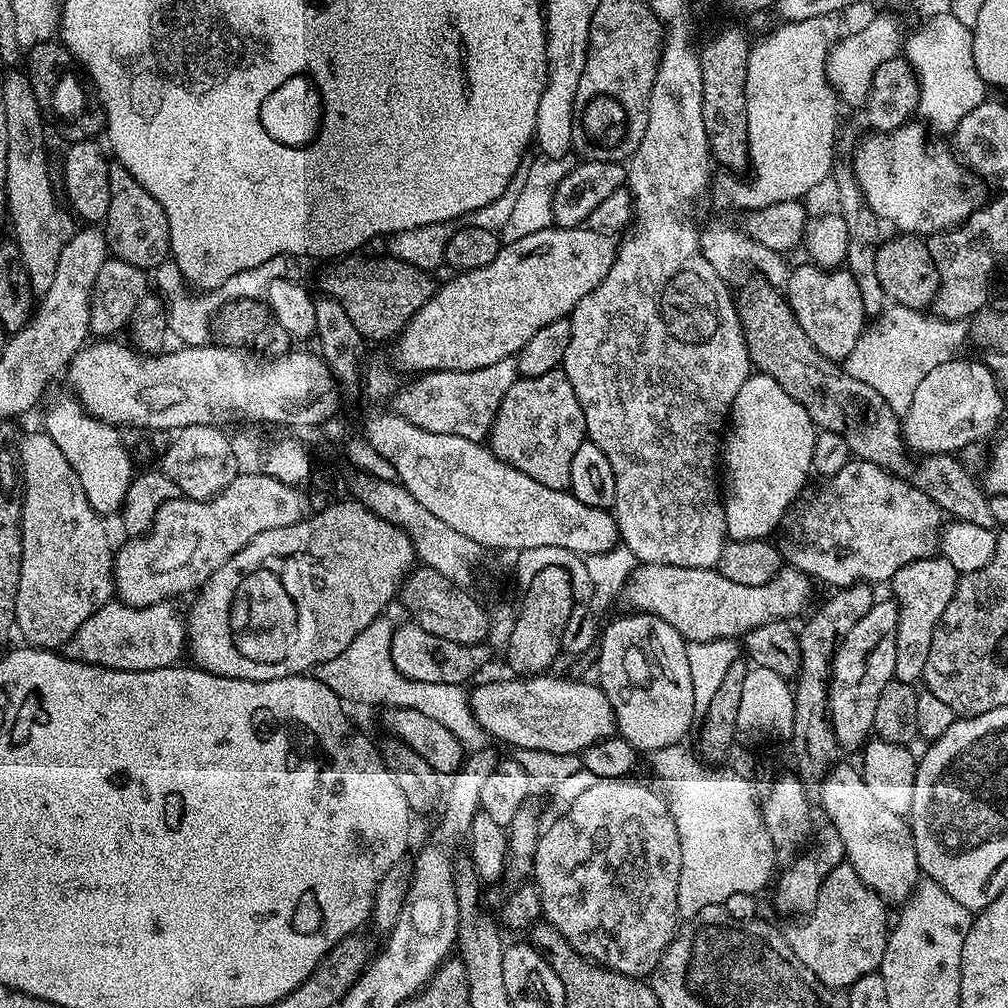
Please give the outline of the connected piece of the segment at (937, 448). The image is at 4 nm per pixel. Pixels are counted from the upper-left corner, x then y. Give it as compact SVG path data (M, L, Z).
M955 358L935 366L926 378L918 385L910 408L902 416L902 432L905 445L912 451L920 452L922 456L934 454L954 454L968 444L980 439L985 433L990 433L996 426L996 419L1004 412L1005 393L1001 392L996 376L988 368L983 359L962 360Z

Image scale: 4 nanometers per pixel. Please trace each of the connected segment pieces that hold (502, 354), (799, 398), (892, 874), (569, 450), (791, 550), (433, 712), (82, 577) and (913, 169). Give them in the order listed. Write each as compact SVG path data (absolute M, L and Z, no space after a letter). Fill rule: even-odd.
M551 226L538 230L537 233L529 234L526 238L519 239L518 242L504 244L497 257L483 268L470 270L469 272L461 271L459 274L452 276L454 277L453 280L446 281L441 288L439 285L433 291L431 298L426 302L426 306L422 306L422 310L418 310L418 314L414 314L414 318L410 318L408 325L400 331L399 336L395 337L394 345L396 344L396 349L392 352L393 358L396 359L397 365L395 364L395 367L397 369L405 368L406 371L412 372L411 374L469 372L470 370L478 370L482 366L494 366L494 362L513 359L516 353L522 350L522 346L526 346L526 342L530 342L530 338L534 338L534 334L538 334L538 330L542 330L542 326L550 326L550 322L558 322L571 317L574 306L578 306L578 302L582 302L582 298L586 298L586 294L590 294L590 290L594 290L594 286L598 286L598 282L602 282L602 278L606 278L610 266L616 261L617 247L617 241L609 233L595 232L593 228L587 226L578 228Z
M762 278L753 279L749 288L738 292L738 311L740 329L744 331L744 341L748 347L748 356L757 373L774 378L794 402L808 402L806 414L810 414L813 424L818 420L844 420L846 406L850 402L850 414L854 414L854 404L858 404L858 416L850 420L893 420L897 417L883 398L878 398L878 391L868 390L865 382L854 382L845 369L835 360L828 360L806 338L806 330L796 320L796 314L787 299L775 287ZM826 384L826 408L822 390ZM868 406L868 410L866 410Z
M833 763L824 779L819 781L820 804L832 819L829 820L831 827L838 830L847 863L854 866L858 878L862 878L862 882L866 882L866 886L873 888L889 905L903 905L922 876L912 825L873 797L859 767L851 768L840 763Z
M562 370L518 378L506 390L492 423L490 447L496 457L547 488L571 489L570 466L588 431L578 394Z
M853 459L846 466L842 466L844 476L842 480L848 484L848 514L846 516L844 526L840 530L838 526L838 554L834 552L836 546L832 546L834 540L836 544L836 534L834 538L828 538L822 534L815 534L814 539L810 540L804 546L802 542L796 542L798 536L802 534L802 527L792 534L790 542L784 542L780 549L780 555L785 565L798 569L800 572L805 572L810 578L815 581L824 580L827 576L836 576L832 580L832 588L839 590L841 588L849 588L852 584L861 582L873 582L872 580L891 581L894 574L898 574L898 570L902 570L904 566L910 566L910 562L918 562L924 560L928 556L937 555L938 549L942 544L942 511L923 493L909 482L907 479L899 480L900 476L893 474L889 469L882 468L874 462L868 462L860 459Z
M387 618L370 622L370 626L359 632L354 642L350 642L350 646L342 650L342 654L330 658L324 664L316 665L314 669L316 679L330 690L334 690L334 694L340 697L341 701L353 700L356 704L380 704L379 706L390 708L418 710L434 718L434 722L446 726L446 730L450 730L450 734L458 738L461 749L469 753L487 749L490 737L478 726L468 696L464 694L456 696L457 685L407 680L394 666L390 654L393 631L394 624L391 624Z
M43 430L21 435L18 440L20 475L24 477L24 501L22 502L22 574L18 578L16 599L16 628L33 648L60 650L76 633L78 626L114 596L112 561L114 544L108 541L105 521L95 512L82 490L82 482L74 466L49 440Z
M907 122L892 132L873 131L861 144L859 141L855 145L850 161L858 186L878 220L885 225L893 224L901 233L931 234L942 232L946 228L955 228L981 207L985 199L984 188L980 184L960 184L961 165L951 164L946 157L931 152L928 149L928 140L924 137L925 129L919 123L914 123L916 122Z

